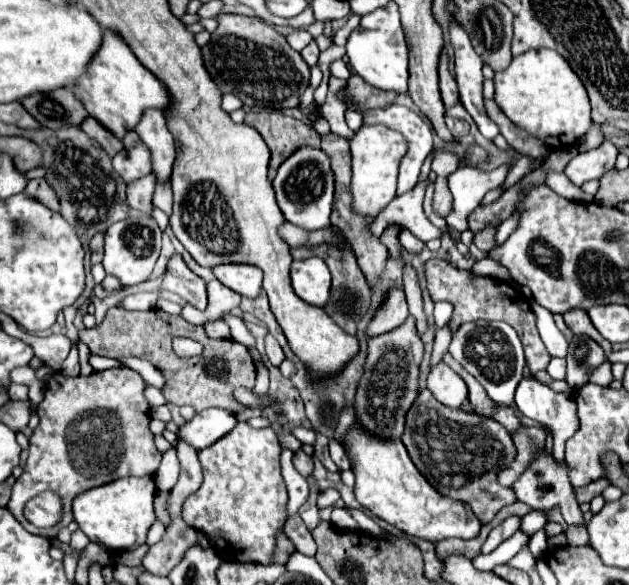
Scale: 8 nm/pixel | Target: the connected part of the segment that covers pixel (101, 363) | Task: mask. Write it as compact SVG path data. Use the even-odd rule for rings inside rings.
M91 356L89 358L91 366L95 370L105 370L105 368L123 368L123 364L119 360L109 360L109 358L99 358L99 356Z

